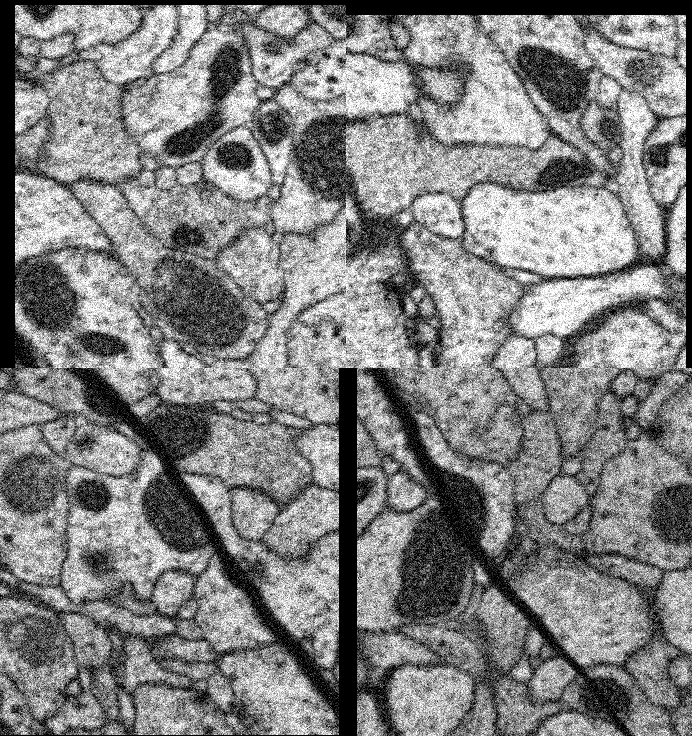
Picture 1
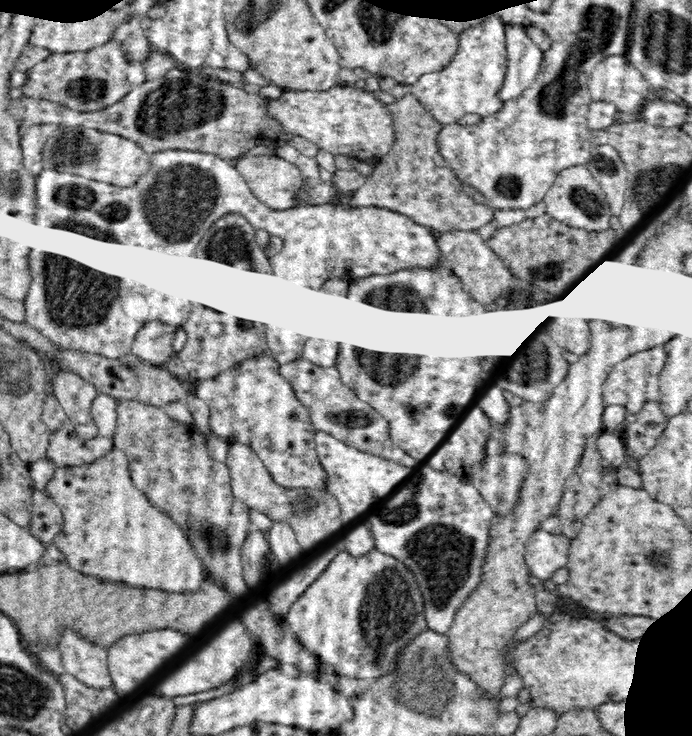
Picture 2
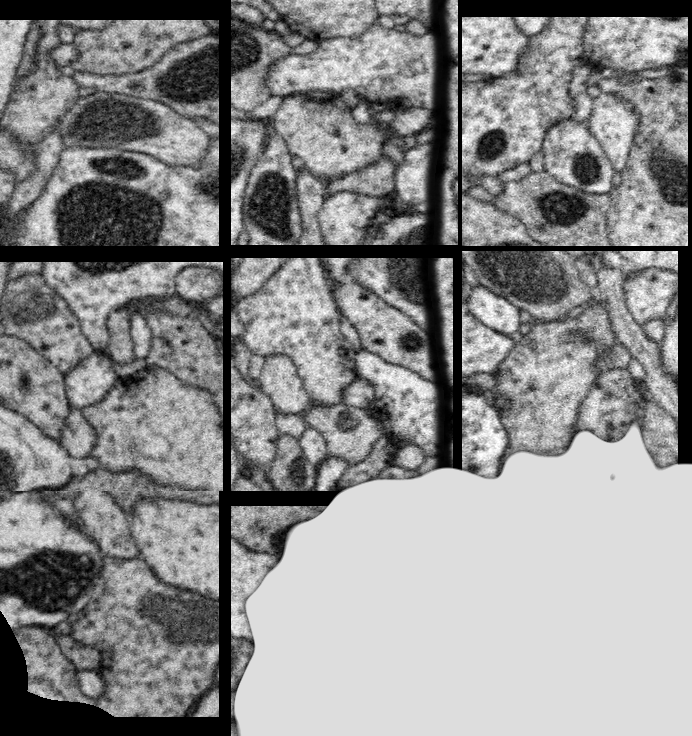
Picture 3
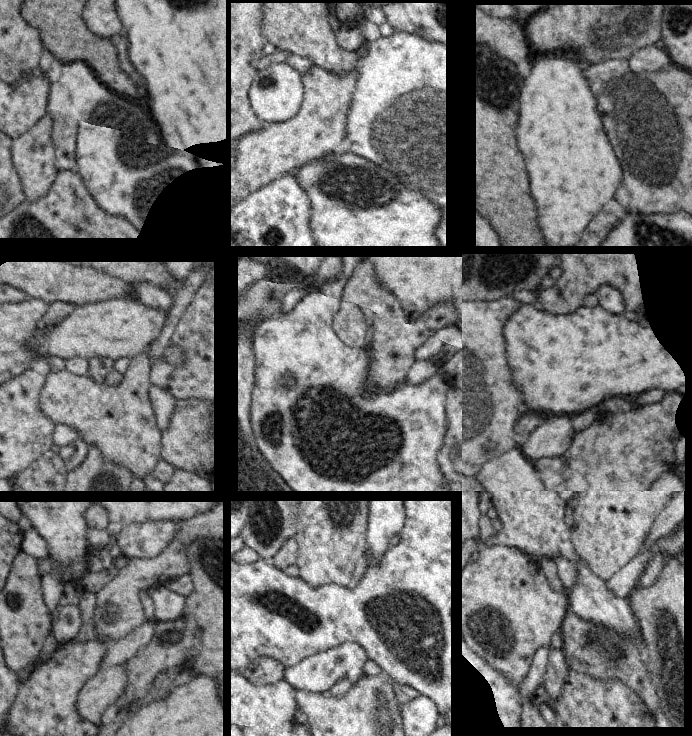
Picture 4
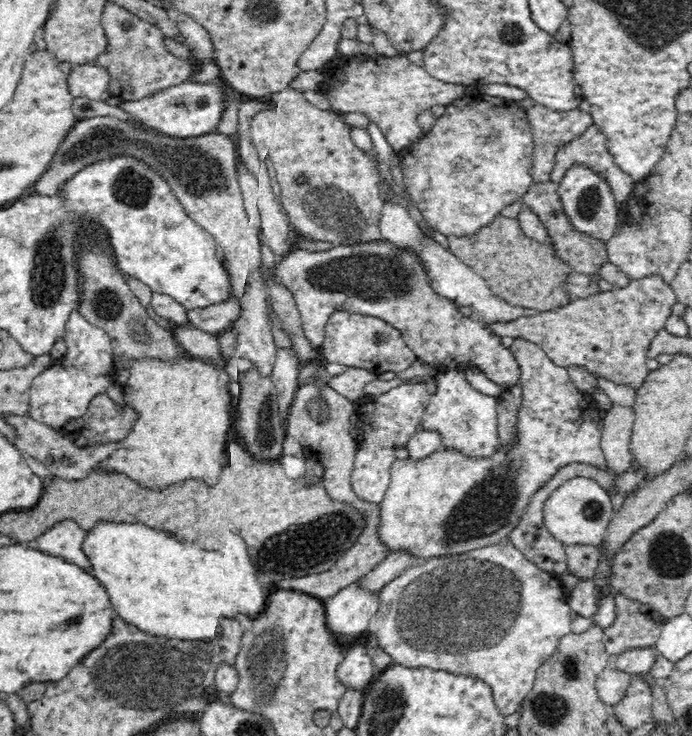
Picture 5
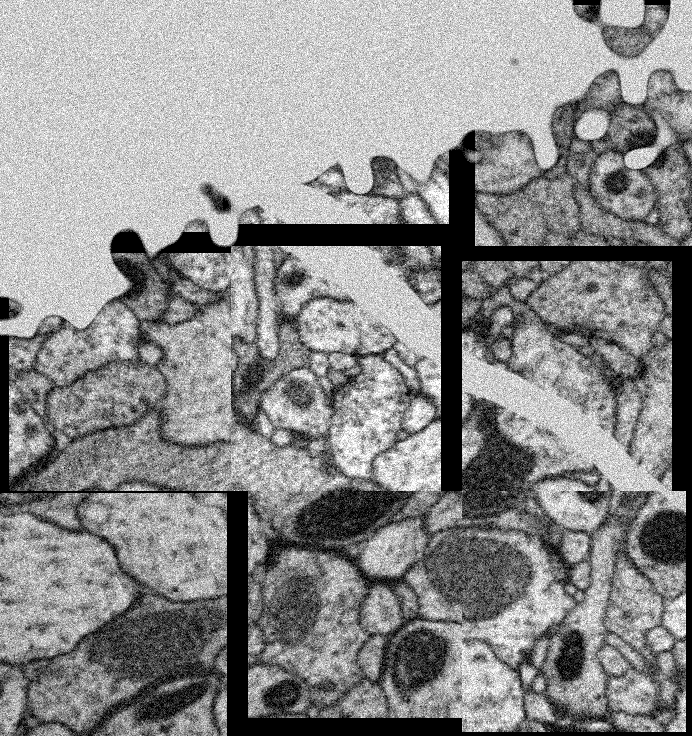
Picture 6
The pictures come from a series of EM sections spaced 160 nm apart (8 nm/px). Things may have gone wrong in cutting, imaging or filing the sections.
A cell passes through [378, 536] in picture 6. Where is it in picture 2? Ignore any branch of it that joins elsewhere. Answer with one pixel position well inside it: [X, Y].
[306, 703]

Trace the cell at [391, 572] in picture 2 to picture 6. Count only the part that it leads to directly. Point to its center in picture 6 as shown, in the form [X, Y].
[470, 479]

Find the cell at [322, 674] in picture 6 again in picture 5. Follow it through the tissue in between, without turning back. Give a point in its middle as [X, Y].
[289, 670]

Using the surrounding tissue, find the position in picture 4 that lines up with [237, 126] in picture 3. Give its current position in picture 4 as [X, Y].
[657, 590]

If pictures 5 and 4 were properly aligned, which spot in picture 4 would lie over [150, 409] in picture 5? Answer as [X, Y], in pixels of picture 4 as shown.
[411, 285]

